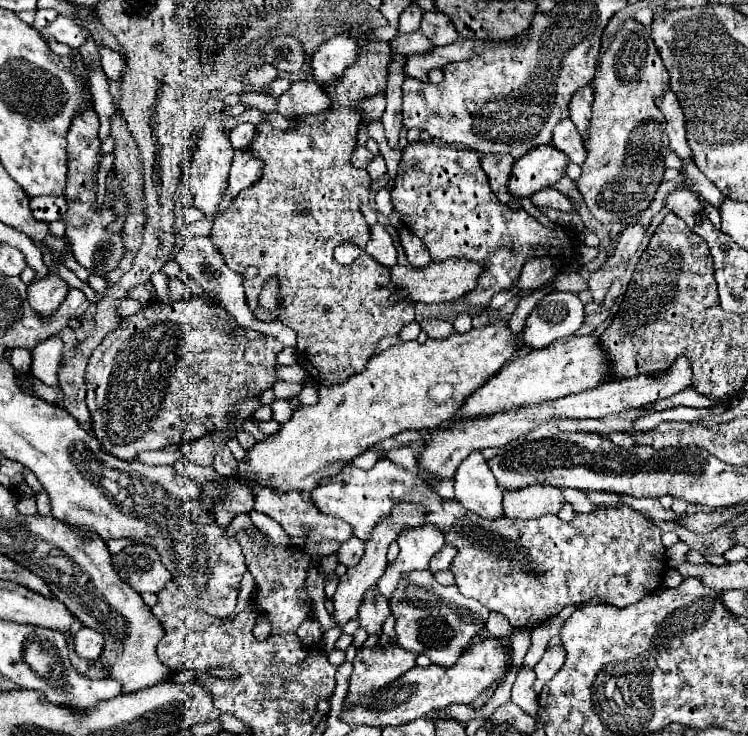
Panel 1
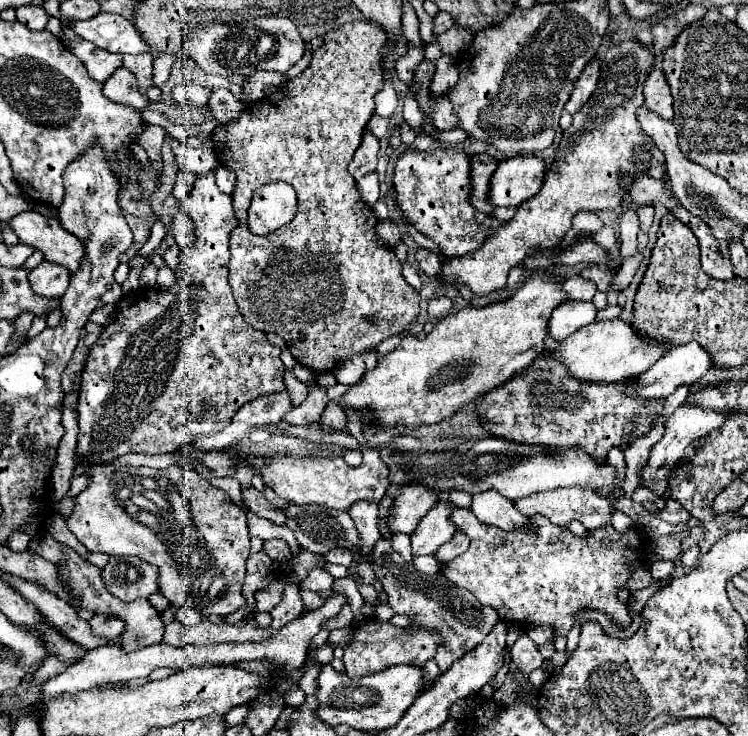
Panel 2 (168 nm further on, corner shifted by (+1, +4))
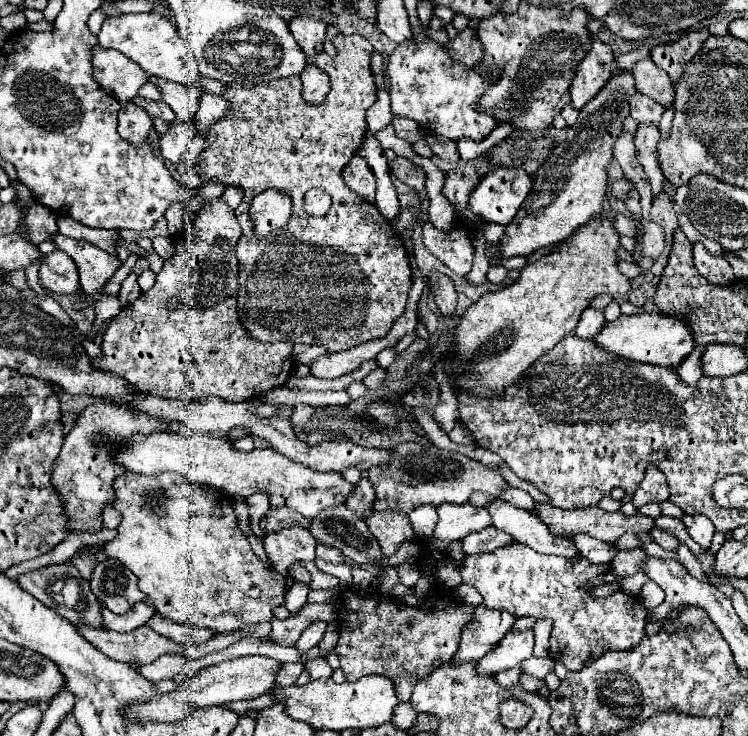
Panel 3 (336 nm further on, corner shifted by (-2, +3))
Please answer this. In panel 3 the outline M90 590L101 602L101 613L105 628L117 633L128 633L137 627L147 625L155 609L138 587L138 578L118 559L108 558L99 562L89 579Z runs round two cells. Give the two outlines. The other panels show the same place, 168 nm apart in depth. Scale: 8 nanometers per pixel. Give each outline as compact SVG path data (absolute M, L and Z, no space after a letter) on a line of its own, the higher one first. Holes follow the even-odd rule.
M108 558L99 562L89 585L101 606L115 615L127 613L139 601L148 601L138 587L136 575L118 559Z
M139 601L132 605L129 611L123 615L115 615L115 613L111 613L110 610L103 607L101 613L105 628L117 633L128 633L137 627L147 625L150 618L155 615L155 609L148 601Z

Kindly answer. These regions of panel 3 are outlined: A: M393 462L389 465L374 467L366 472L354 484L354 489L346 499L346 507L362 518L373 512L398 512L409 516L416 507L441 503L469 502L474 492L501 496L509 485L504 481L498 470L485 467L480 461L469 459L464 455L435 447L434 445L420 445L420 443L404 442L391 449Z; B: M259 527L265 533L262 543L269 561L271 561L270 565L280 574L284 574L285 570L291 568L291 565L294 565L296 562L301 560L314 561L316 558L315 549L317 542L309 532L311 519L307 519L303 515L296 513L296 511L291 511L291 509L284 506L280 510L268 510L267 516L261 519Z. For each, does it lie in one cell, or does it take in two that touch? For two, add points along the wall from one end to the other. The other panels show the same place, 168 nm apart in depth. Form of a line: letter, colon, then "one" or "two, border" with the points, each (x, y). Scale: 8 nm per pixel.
A: two, border (367, 474), (374, 492), (371, 505), (373, 511)
B: two, border (308, 530), (298, 525), (292, 525), (279, 530), (271, 530), (265, 534)

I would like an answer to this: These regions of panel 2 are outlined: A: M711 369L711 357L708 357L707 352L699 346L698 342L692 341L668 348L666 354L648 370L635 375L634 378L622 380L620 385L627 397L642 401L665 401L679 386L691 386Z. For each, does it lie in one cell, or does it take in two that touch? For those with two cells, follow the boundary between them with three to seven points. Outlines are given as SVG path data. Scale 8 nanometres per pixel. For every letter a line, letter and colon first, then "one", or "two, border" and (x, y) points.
A: one

